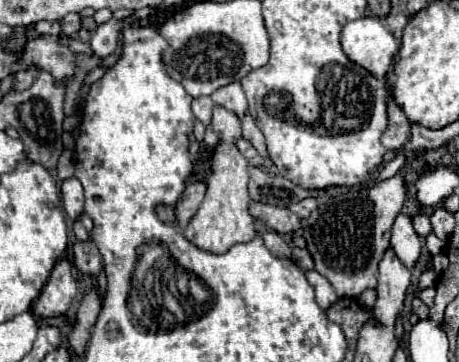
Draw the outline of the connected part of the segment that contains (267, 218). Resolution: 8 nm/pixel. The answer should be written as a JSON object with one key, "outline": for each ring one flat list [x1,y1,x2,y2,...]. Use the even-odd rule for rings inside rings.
{"outline":[[251,201,249,211,253,217,261,219,265,225,269,225,273,231,285,235,285,233,293,233,301,227,299,217,289,211,287,207,271,207,269,203,255,203]]}

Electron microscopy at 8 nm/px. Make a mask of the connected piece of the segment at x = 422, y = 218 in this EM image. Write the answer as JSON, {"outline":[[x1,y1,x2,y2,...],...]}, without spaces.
{"outline":[[415,215,413,217,413,229,417,231,419,237,427,237,431,233,431,223,429,223,429,217,427,215]]}

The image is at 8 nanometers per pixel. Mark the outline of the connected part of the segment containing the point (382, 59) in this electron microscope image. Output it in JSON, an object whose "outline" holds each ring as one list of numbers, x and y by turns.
{"outline":[[361,17,343,27,341,45,345,55,365,67,377,79,385,79,395,63,397,39,377,17]]}

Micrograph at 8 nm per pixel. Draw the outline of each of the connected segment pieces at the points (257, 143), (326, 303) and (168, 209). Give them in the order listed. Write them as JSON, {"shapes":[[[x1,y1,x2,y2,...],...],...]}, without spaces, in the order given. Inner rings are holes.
{"shapes":[[[245,115,243,121,241,121,241,125,243,125,243,139,247,139,247,141,257,149,257,153,259,153,261,157,267,157,265,137,263,137,261,129,255,125,253,117,251,117,251,115]],[[307,271,305,275,307,275,307,281,311,283,311,287,315,289,319,307,323,307,323,309,331,307,337,301,337,295,335,295,335,289,329,285,329,281,323,275,319,275,317,271]],[[159,205,156,211,159,211,159,219,161,219,163,223,167,223,167,225,177,225,174,206]]]}

